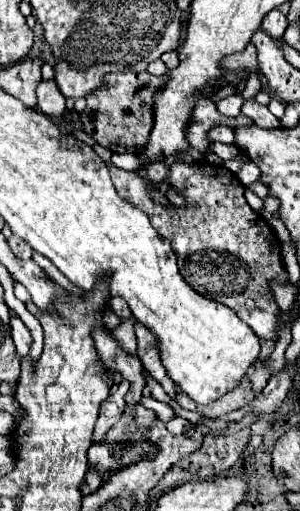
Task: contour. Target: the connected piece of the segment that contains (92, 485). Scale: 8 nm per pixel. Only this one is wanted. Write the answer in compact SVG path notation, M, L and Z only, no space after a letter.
M89 469L89 473L85 475L85 481L83 481L83 485L81 485L79 491L81 491L83 495L91 495L91 493L95 493L101 485L103 485L103 481L101 481L99 473L95 473L95 469Z

